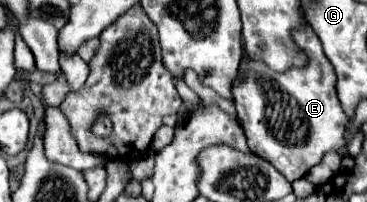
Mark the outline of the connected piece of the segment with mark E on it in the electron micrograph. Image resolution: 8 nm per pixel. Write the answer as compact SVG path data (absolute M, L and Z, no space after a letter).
M304 25L294 31L294 41L308 55L306 67L274 73L262 61L250 61L244 55L240 65L244 77L232 89L238 121L246 131L250 151L270 161L290 183L304 177L328 151L346 157L344 131L348 125L348 117L336 97L336 73L322 51L318 35Z

